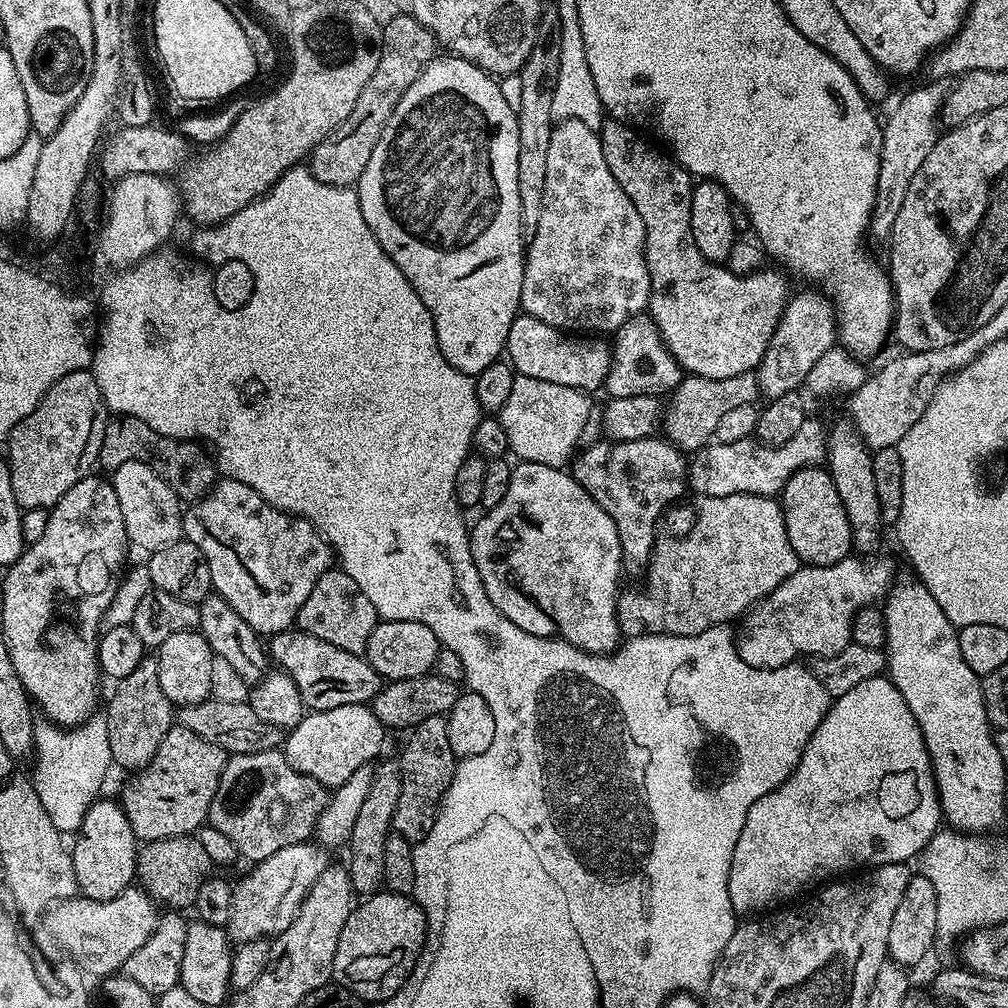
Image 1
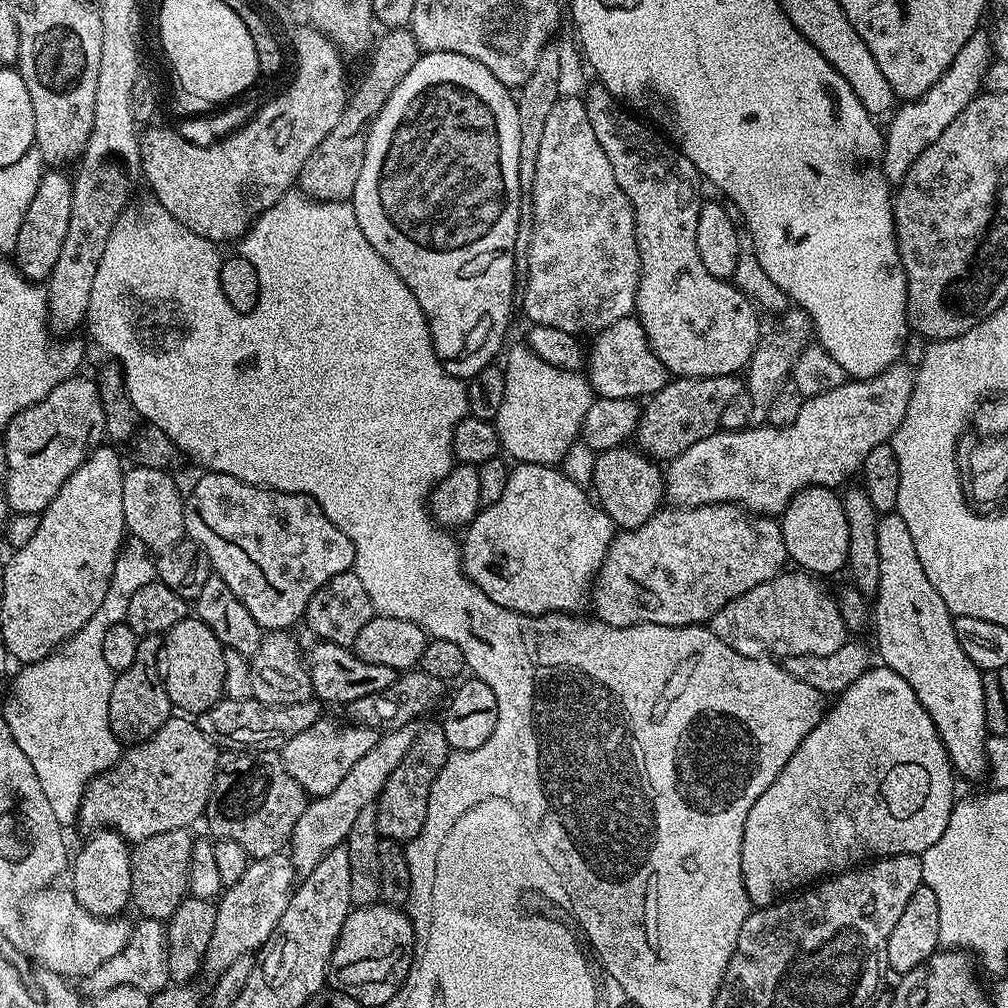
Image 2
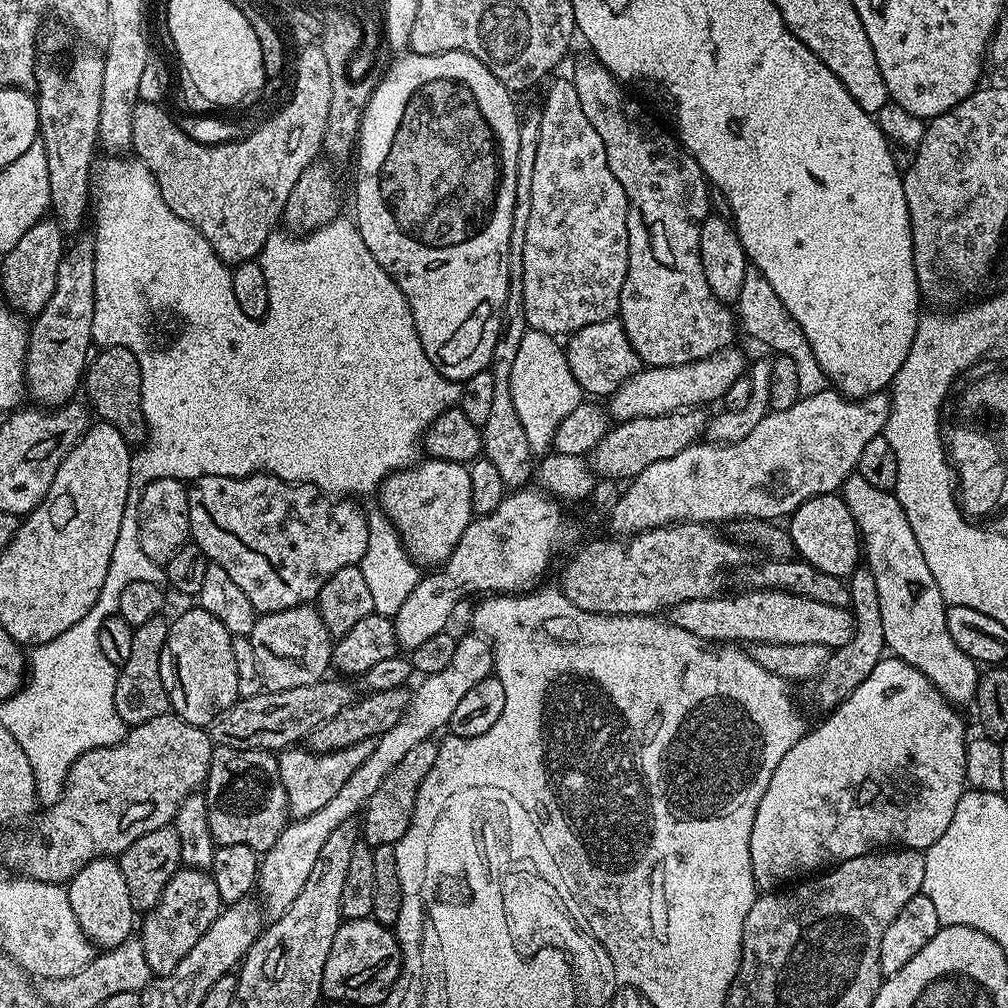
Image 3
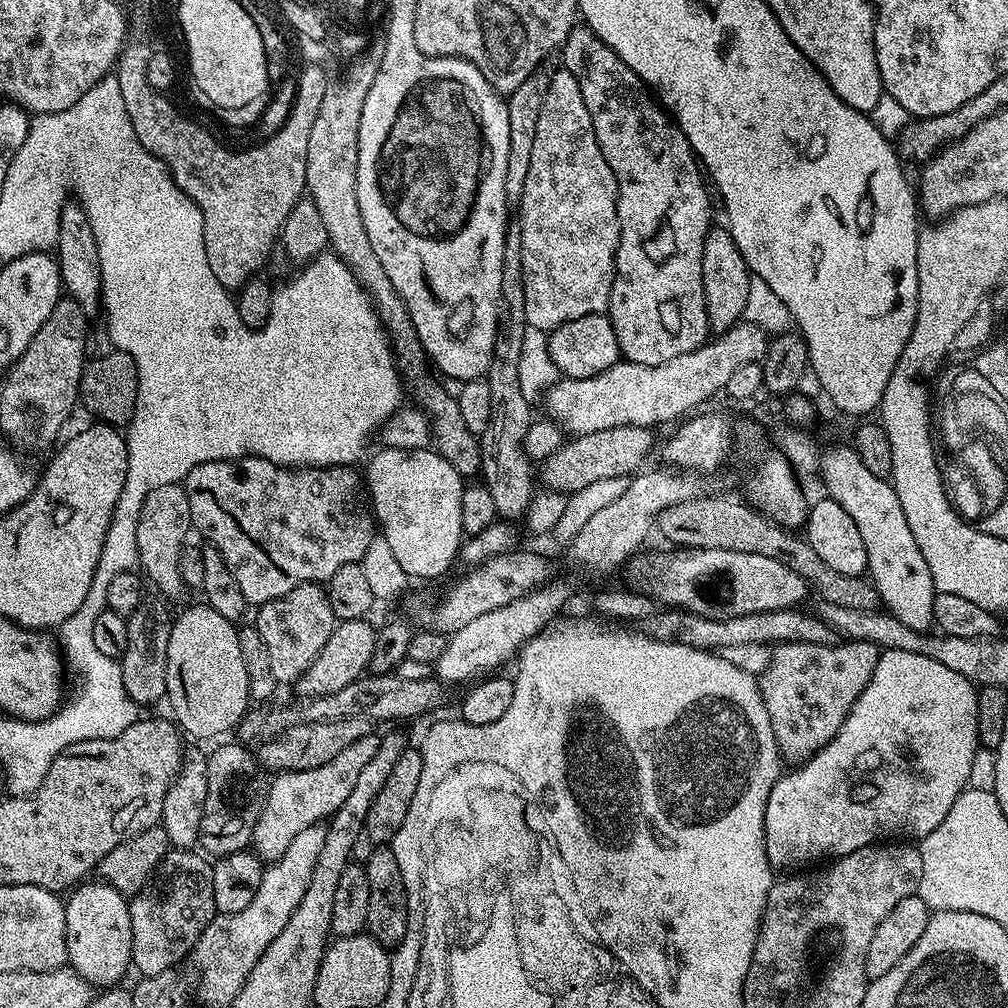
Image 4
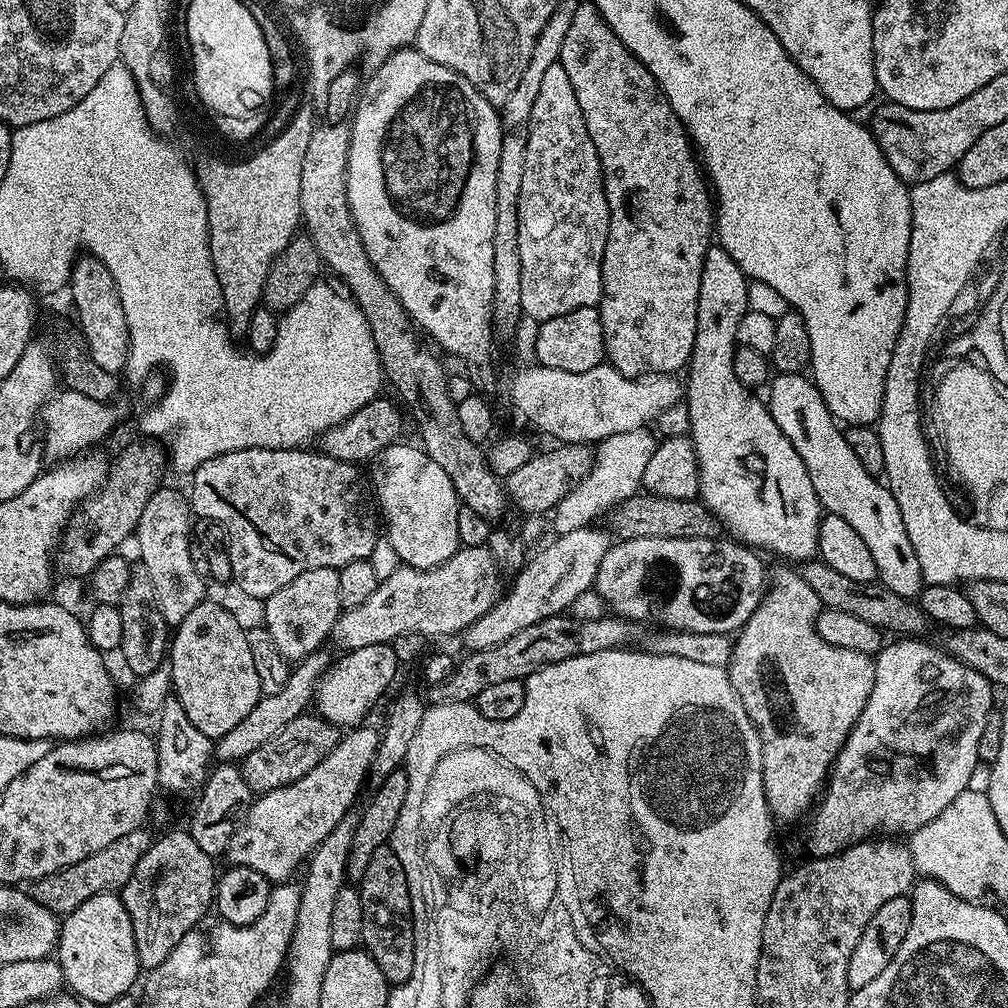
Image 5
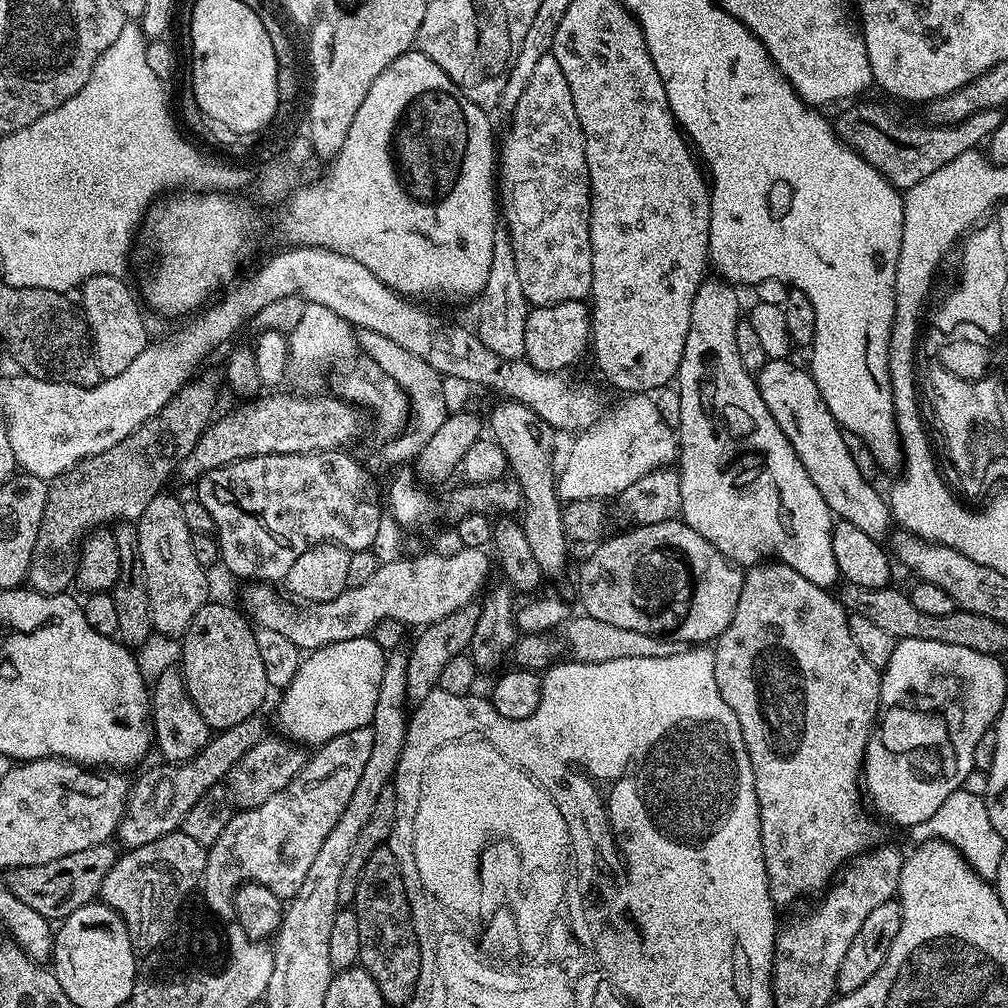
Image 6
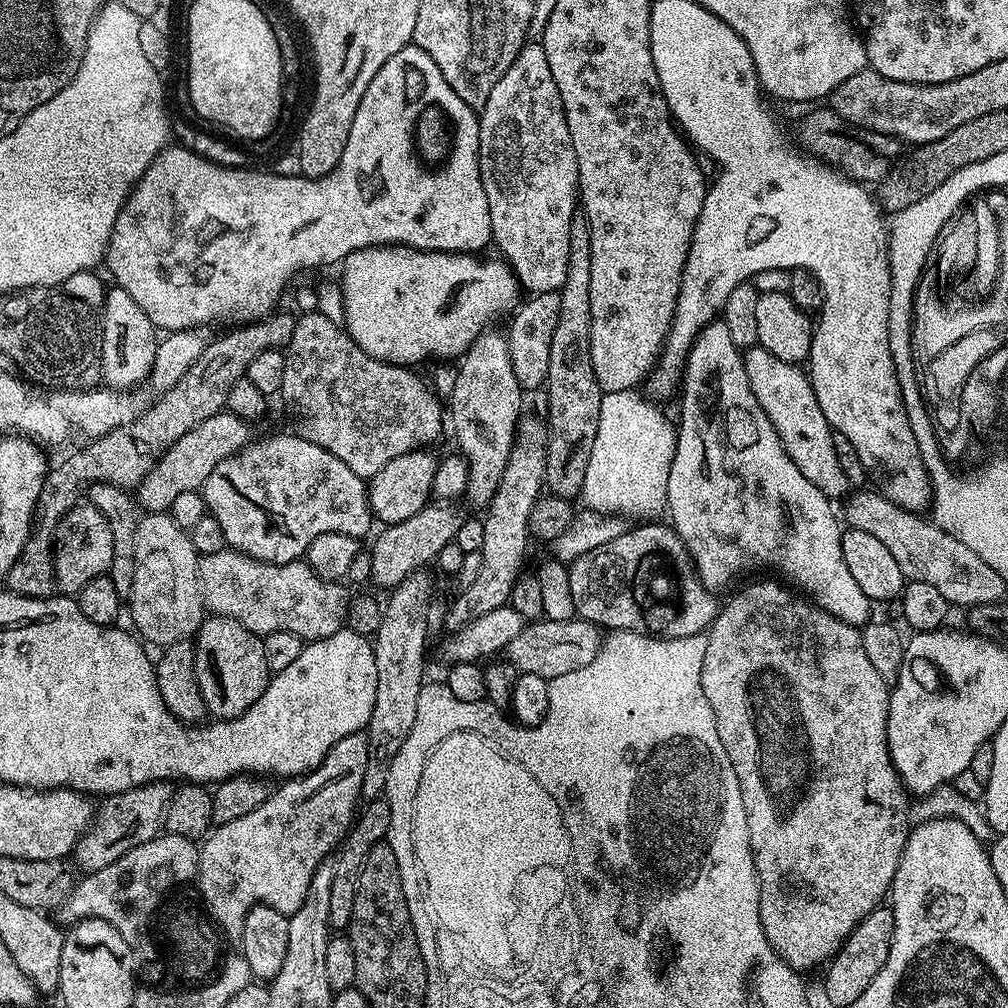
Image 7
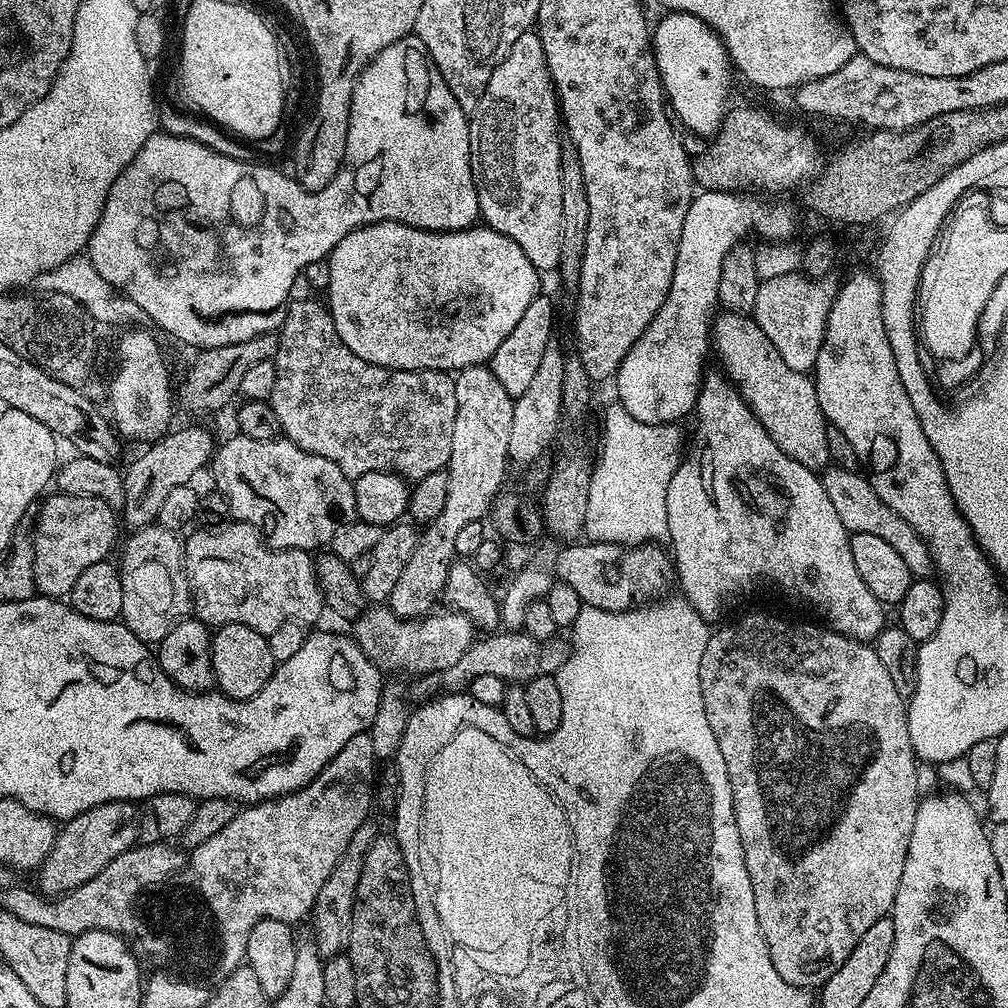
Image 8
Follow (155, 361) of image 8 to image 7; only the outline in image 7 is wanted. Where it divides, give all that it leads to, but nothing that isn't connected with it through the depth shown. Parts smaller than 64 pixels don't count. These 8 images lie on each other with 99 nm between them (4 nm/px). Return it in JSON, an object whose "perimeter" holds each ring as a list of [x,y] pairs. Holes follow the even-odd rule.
{"perimeter":[[[112,286],[105,291],[100,324],[100,375],[103,383],[117,390],[132,390],[144,384],[154,366],[158,329],[146,318],[146,310],[126,294]]]}

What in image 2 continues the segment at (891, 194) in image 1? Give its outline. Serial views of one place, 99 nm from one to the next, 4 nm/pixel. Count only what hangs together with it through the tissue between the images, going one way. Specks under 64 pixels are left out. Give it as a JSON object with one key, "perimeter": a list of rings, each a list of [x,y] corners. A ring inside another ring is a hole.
{"perimeter":[[[977,30],[975,34],[962,46],[962,50],[954,58],[954,62],[944,72],[942,78],[934,86],[926,90],[917,100],[909,100],[901,103],[899,107],[891,113],[887,121],[888,132],[883,133],[884,138],[884,159],[882,167],[884,177],[888,179],[889,185],[898,186],[906,178],[906,170],[914,166],[914,158],[966,110],[966,106],[971,100],[981,95],[984,88],[984,79],[994,63],[994,48],[983,36],[983,31]]]}

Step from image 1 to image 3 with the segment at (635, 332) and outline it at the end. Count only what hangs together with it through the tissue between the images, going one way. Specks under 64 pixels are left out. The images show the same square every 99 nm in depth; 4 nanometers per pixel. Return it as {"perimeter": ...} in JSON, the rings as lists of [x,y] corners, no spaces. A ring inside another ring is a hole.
{"perimeter":[[[619,318],[594,322],[594,326],[582,326],[582,330],[567,337],[566,351],[570,373],[577,379],[582,392],[592,398],[611,397],[612,393],[618,391],[642,368],[642,361],[638,358],[634,346],[630,346],[630,338],[626,336],[626,330]]]}

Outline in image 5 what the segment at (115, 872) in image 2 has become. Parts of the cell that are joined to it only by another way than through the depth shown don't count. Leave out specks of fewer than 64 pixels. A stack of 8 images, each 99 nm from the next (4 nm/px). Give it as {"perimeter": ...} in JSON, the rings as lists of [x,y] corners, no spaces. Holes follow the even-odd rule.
{"perimeter":[[[103,892],[94,898],[86,898],[86,902],[78,906],[78,910],[63,917],[58,941],[58,959],[65,985],[81,1001],[89,1000],[92,1006],[129,995],[135,984],[137,987],[142,969],[136,953],[134,926],[117,893]]]}

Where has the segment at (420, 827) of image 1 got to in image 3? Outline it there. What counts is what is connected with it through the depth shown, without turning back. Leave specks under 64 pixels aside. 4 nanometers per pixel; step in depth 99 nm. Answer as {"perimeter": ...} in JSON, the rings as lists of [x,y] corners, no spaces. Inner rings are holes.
{"perimeter":[[[435,739],[426,742],[418,742],[407,754],[398,761],[398,766],[382,778],[382,786],[374,790],[374,794],[368,800],[368,806],[362,813],[362,840],[369,848],[387,844],[395,845],[406,834],[410,822],[414,818],[414,802],[418,802],[418,790],[422,782],[426,782],[426,774],[434,762],[440,757],[440,746]]]}

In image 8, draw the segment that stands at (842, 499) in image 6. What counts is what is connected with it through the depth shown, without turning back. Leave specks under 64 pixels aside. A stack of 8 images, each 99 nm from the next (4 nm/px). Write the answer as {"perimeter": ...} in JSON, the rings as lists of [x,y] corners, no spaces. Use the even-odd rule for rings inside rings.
{"perimeter":[[[721,311],[713,319],[710,329],[710,344],[714,349],[714,356],[720,359],[719,367],[725,376],[731,380],[732,385],[740,391],[740,396],[750,406],[750,410],[766,426],[766,434],[778,442],[778,450],[794,462],[802,462],[802,466],[813,470],[823,470],[829,467],[830,461],[827,452],[827,430],[829,423],[824,419],[822,406],[818,406],[818,394],[816,385],[805,373],[790,370],[786,366],[786,361],[780,357],[778,350],[774,350],[774,345],[770,338],[762,331],[762,326],[751,315],[739,312]]]}

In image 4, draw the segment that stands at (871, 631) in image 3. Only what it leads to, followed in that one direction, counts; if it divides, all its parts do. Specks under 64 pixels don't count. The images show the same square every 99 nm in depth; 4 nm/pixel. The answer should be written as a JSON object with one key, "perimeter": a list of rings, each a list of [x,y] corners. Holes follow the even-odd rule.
{"perimeter":[[[851,639],[847,642],[837,642],[834,644],[778,644],[772,648],[770,666],[766,666],[766,670],[758,677],[758,683],[760,685],[760,693],[762,694],[762,702],[766,704],[766,710],[770,714],[770,726],[774,726],[774,738],[780,747],[780,755],[785,761],[796,760],[792,762],[803,762],[809,760],[819,748],[825,748],[835,738],[842,726],[842,722],[850,714],[854,702],[858,702],[862,690],[866,690],[866,686],[874,674],[874,666],[878,666],[878,658],[881,651],[882,649],[878,645]]]}

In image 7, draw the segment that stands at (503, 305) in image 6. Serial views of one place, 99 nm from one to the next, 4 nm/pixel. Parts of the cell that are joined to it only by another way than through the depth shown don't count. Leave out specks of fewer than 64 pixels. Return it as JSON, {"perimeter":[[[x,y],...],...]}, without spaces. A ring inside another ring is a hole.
{"perimeter":[[[496,331],[483,332],[459,357],[460,369],[452,380],[450,428],[456,431],[459,455],[464,456],[468,463],[467,499],[480,506],[487,505],[498,490],[510,458],[516,426],[522,419],[520,407],[524,404],[525,396],[518,378],[514,378],[507,335],[503,331]]]}

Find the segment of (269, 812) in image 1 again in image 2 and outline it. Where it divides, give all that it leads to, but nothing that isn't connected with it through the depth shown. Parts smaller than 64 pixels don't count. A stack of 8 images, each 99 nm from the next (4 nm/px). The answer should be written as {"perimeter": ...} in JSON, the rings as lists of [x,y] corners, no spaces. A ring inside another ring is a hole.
{"perimeter":[[[228,750],[221,755],[216,766],[214,786],[210,790],[210,798],[206,809],[208,828],[213,837],[221,840],[233,840],[246,850],[252,860],[264,860],[268,856],[279,856],[289,847],[294,826],[298,826],[298,818],[302,818],[302,810],[306,810],[309,795],[284,768],[284,762],[272,750]]]}

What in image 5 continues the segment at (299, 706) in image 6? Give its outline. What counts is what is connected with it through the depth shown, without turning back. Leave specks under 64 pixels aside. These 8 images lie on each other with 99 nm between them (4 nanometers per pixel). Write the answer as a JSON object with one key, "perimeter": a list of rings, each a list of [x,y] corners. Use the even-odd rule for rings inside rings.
{"perimeter":[[[391,644],[353,648],[341,656],[344,657],[329,664],[327,672],[320,677],[320,683],[316,686],[314,708],[321,718],[334,725],[360,726],[365,723],[364,715],[379,702],[380,695],[395,678],[398,661]]]}

